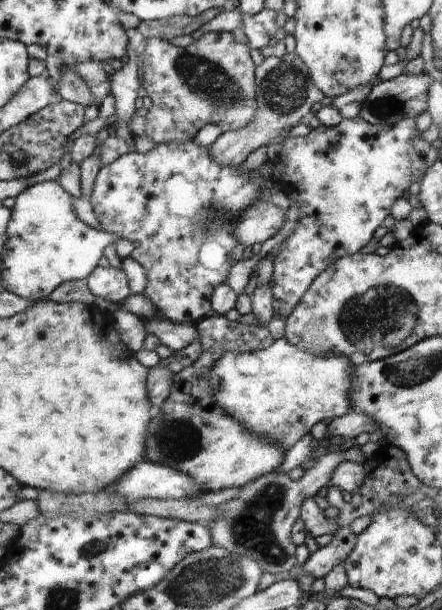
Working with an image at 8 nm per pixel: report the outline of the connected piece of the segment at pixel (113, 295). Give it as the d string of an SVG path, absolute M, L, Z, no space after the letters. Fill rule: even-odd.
M99 267L92 270L91 276L87 278L87 283L94 296L102 296L116 304L131 294L128 278L122 268Z

